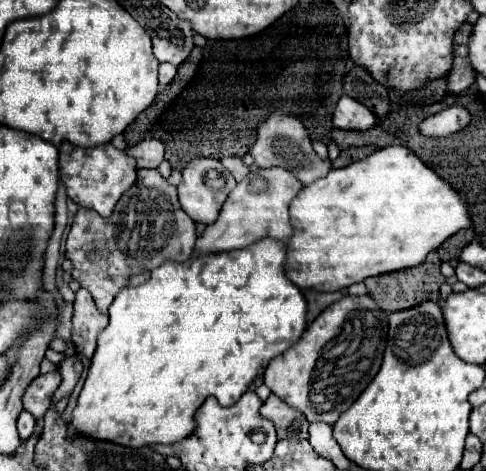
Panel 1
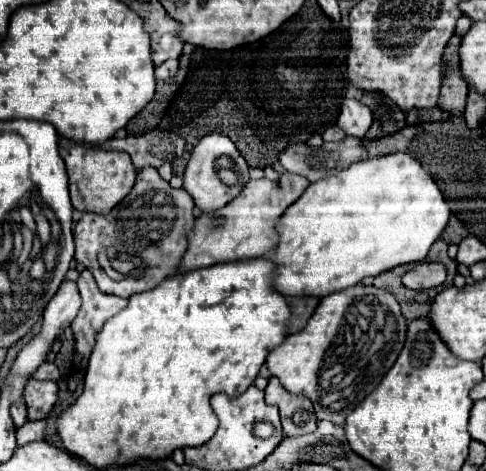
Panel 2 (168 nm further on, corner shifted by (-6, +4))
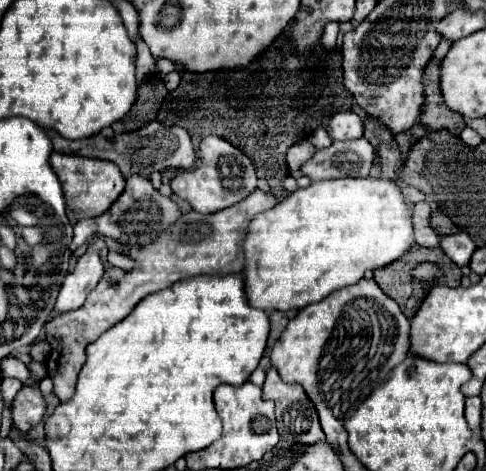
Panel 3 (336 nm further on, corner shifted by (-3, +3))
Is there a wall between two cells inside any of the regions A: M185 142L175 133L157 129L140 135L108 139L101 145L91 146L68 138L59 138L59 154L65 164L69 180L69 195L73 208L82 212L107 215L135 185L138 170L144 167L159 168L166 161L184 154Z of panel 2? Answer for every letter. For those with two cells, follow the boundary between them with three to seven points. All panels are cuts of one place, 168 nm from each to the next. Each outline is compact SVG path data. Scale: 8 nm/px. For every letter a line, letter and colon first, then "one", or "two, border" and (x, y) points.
A: two, border (96, 147), (124, 151), (138, 169)

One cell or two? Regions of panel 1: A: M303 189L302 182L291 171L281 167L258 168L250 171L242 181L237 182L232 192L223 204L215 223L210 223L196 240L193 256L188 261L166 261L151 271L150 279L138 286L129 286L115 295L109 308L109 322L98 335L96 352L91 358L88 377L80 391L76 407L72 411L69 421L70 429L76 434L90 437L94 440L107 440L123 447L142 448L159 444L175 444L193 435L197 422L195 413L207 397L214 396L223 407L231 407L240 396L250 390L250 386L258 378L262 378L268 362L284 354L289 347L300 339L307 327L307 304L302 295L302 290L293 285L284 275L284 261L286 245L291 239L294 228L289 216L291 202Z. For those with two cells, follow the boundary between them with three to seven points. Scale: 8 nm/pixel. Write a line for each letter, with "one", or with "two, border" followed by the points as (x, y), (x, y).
A: two, border (285, 241), (264, 237), (243, 248), (193, 256)

